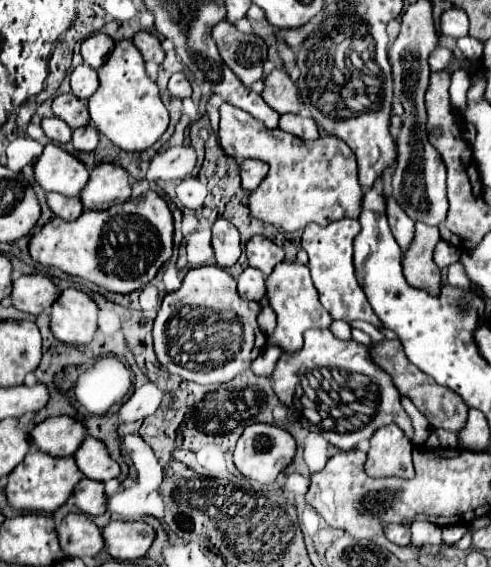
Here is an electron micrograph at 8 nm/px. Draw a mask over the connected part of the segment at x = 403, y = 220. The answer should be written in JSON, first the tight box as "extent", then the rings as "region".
{"extent":[387,198,415,252],"region":[[[387,198],[387,216],[389,216],[389,226],[397,244],[403,248],[403,252],[407,252],[409,244],[413,242],[415,222],[401,210],[401,206],[393,198]]]}

